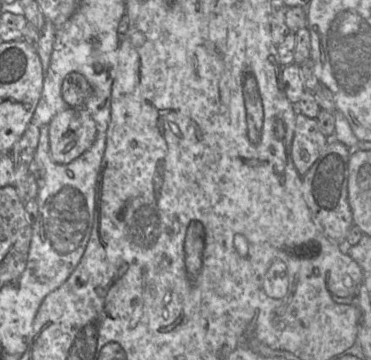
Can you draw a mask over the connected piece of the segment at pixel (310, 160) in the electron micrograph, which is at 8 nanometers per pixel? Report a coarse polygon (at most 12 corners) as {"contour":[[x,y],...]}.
{"contour":[[297,113],[291,155],[301,177],[329,139]]}

